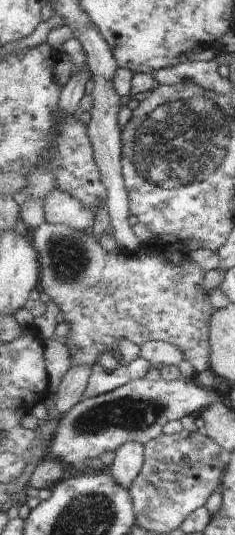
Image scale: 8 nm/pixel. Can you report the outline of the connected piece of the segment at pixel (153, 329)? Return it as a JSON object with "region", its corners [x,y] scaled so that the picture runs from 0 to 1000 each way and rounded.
{"region":[[[200,413],[128,437],[174,492],[170,542],[260,576],[272,600],[298,606],[277,645],[306,660],[306,686],[396,686],[455,658],[498,665],[489,637],[545,634],[591,650],[664,637],[745,643],[783,656],[779,671],[809,675],[838,697],[898,693],[894,600],[923,578],[902,568],[898,544],[860,533],[881,508],[766,458],[672,449],[664,456],[600,456],[579,467],[545,471],[502,462],[447,469],[387,430],[323,430]]]}

